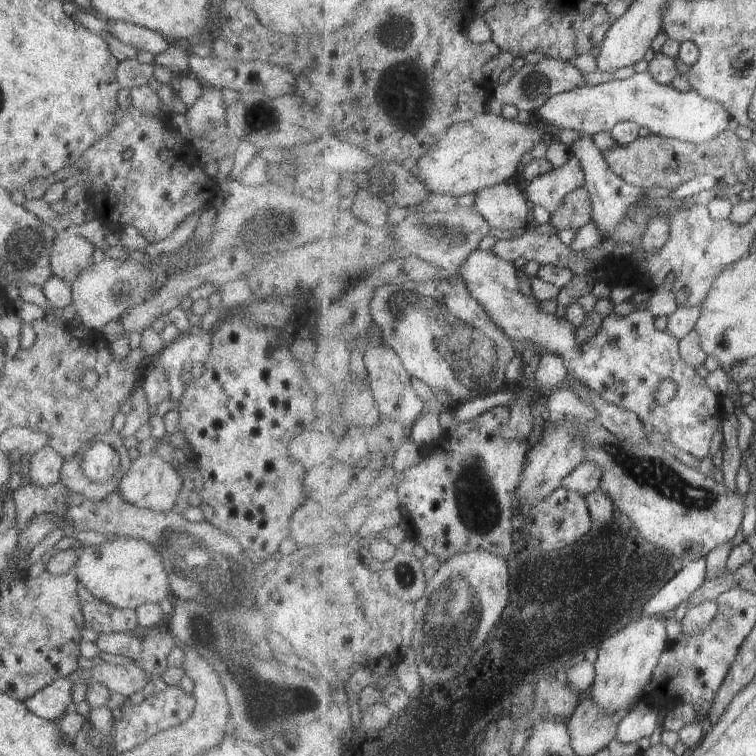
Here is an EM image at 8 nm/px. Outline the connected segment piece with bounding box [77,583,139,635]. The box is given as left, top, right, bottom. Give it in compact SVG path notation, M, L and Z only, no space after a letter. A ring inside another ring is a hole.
M78 583L77 593L84 617L84 626L98 634L132 634L139 625L135 609L118 609L98 600L84 584Z

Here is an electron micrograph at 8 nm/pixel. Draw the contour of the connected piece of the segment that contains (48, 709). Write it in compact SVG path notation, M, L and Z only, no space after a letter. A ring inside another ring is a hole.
M66 677L59 678L34 696L22 700L22 704L38 718L58 720L67 709L74 707L71 698L74 684Z

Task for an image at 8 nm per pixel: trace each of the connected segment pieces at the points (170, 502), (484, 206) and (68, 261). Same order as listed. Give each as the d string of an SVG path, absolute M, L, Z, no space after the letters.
M159 454L140 455L131 462L131 466L123 476L119 476L118 492L132 506L152 511L174 510L178 500L182 479L174 464L164 460Z
M502 183L498 186L486 187L475 195L474 205L492 228L520 233L534 222L533 205L529 200L524 199L518 184Z
M72 229L56 230L50 252L53 276L71 285L93 263L93 253L93 246L84 238L76 236Z

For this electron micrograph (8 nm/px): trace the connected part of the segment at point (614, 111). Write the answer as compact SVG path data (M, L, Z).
M648 70L627 79L618 79L594 86L580 86L551 98L537 112L560 129L577 130L590 135L613 132L621 122L636 122L653 134L707 144L730 128L733 116L718 100L704 98L698 91L682 92L672 83L660 84Z

